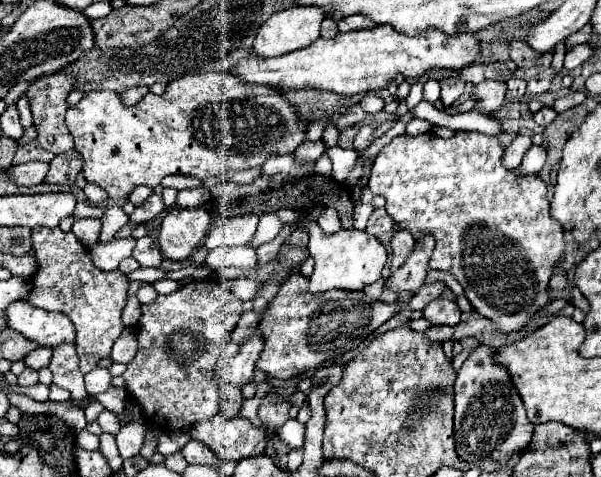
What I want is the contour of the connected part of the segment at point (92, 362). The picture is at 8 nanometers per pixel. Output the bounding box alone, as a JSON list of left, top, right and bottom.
[27,227,129,373]

